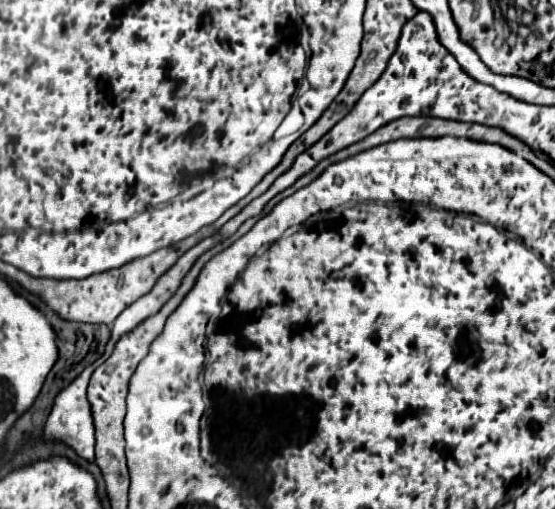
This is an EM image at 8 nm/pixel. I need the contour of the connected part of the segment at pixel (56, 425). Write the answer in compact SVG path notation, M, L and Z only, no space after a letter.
M114 324L114 328L112 328L112 340L108 342L106 354L104 354L96 364L92 364L92 368L86 368L72 384L68 384L68 388L64 388L64 392L60 392L60 396L56 396L54 406L52 406L52 410L50 410L50 416L48 416L48 420L46 420L46 438L48 438L48 440L50 440L50 438L56 438L56 440L66 442L68 446L72 446L72 448L76 450L78 456L82 456L82 458L86 458L86 460L94 460L94 420L92 420L92 408L90 408L90 404L88 404L88 394L86 394L86 390L88 390L88 382L90 382L92 372L96 370L98 364L102 364L102 362L110 356L114 344L118 342L118 340L114 340L114 338L116 338L116 324Z

